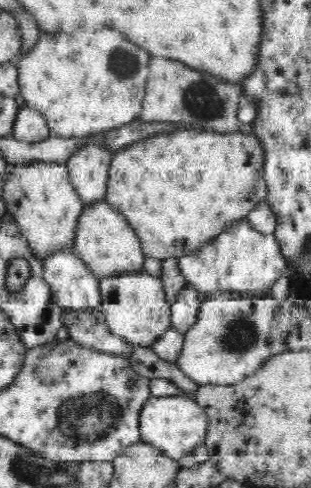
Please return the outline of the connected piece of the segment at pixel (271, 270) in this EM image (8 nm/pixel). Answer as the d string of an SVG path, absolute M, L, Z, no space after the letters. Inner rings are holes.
M242 220L192 254L178 257L177 265L189 286L203 295L236 292L253 297L269 292L271 286L284 274L287 260L280 252L274 235L262 234L254 230L247 220Z

